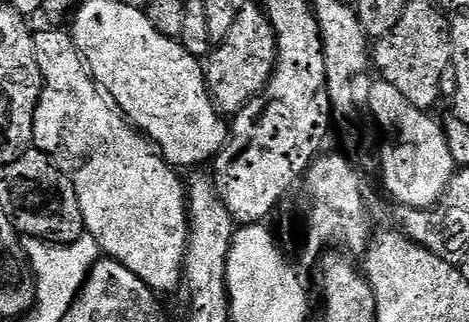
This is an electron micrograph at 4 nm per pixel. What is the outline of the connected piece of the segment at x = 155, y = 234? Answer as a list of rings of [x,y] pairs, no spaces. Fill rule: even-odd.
[[[50,28],[54,30],[42,30],[37,31],[34,34],[34,47],[36,48],[36,60],[38,61],[38,67],[42,73],[42,95],[38,101],[38,107],[34,113],[34,133],[40,139],[42,138],[71,138],[72,141],[78,142],[78,146],[82,150],[89,150],[91,156],[87,160],[86,164],[82,165],[78,171],[73,171],[72,181],[74,184],[74,191],[78,197],[78,203],[80,204],[80,212],[82,213],[82,219],[86,225],[86,234],[89,237],[96,239],[99,247],[103,251],[106,250],[115,258],[118,262],[123,262],[128,269],[131,270],[133,277],[138,282],[147,282],[150,289],[155,292],[163,292],[162,290],[170,290],[174,285],[181,283],[184,278],[184,263],[188,258],[188,239],[190,237],[190,224],[188,221],[188,190],[182,182],[178,179],[179,171],[175,167],[171,166],[165,158],[162,157],[157,146],[150,141],[144,134],[140,133],[127,119],[124,117],[121,110],[117,109],[109,97],[100,89],[97,81],[92,77],[88,63],[79,54],[78,49],[74,46],[73,37],[69,33],[66,34],[62,30],[56,30],[60,28]]]

